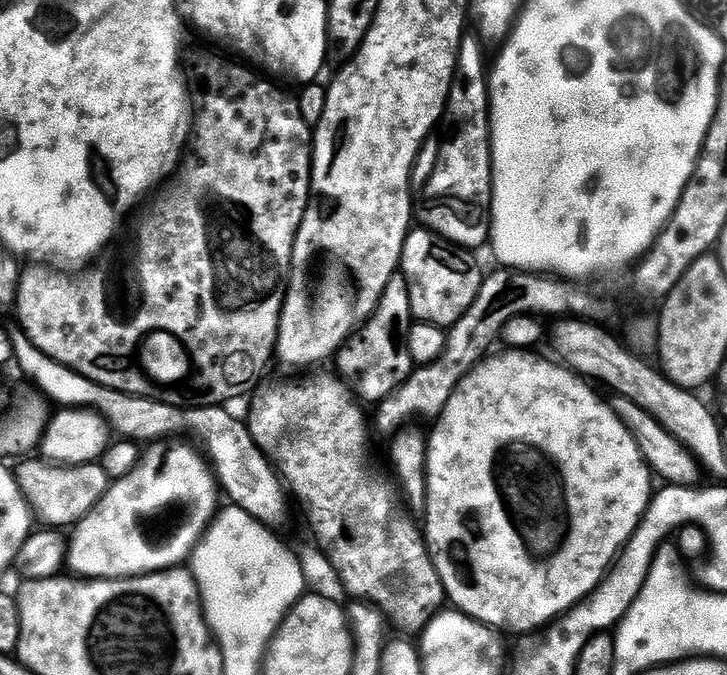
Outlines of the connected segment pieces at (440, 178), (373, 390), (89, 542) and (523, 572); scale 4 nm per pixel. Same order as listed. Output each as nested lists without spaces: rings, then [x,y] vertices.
[[[468,34],[465,35],[464,39],[460,41],[460,57],[457,58],[456,60],[456,76],[452,80],[452,89],[450,90],[450,94],[448,95],[448,104],[444,108],[444,119],[442,121],[442,132],[444,128],[444,145],[441,146],[440,148],[440,153],[437,154],[436,160],[437,164],[433,166],[432,168],[432,173],[429,174],[428,176],[428,181],[425,182],[424,184],[424,201],[417,203],[414,208],[414,216],[415,219],[418,221],[419,227],[421,228],[427,228],[428,231],[436,233],[437,236],[441,236],[443,240],[449,240],[451,244],[455,244],[465,250],[477,250],[476,248],[480,248],[489,243],[490,240],[490,233],[492,231],[492,113],[490,111],[490,76],[489,73],[486,71],[486,64],[484,68],[484,52],[485,49],[482,47],[481,41],[477,39],[475,35]]]
[[[394,275],[390,278],[372,317],[348,337],[334,360],[334,364],[340,367],[338,372],[344,383],[361,401],[379,402],[389,399],[408,381],[414,371],[408,349],[408,335],[413,323],[408,283],[404,275]]]
[[[172,448],[160,465],[141,462],[127,476],[115,481],[99,505],[75,525],[73,532],[76,533],[70,536],[67,567],[72,567],[76,571],[73,573],[80,578],[119,580],[146,576],[149,572],[165,572],[168,568],[183,565],[195,553],[196,545],[203,540],[205,532],[212,527],[222,501],[213,469],[201,456],[192,448]]]
[[[507,350],[508,352],[500,352],[497,356],[492,354],[485,355],[484,359],[471,368],[466,374],[466,378],[462,378],[462,382],[454,390],[454,394],[450,394],[450,402],[446,402],[446,406],[442,410],[442,414],[435,417],[432,428],[432,436],[427,437],[428,442],[428,491],[426,493],[426,509],[428,513],[424,516],[424,524],[422,520],[422,535],[428,546],[428,553],[432,555],[434,566],[438,570],[438,578],[442,582],[447,599],[452,600],[457,609],[465,616],[472,617],[482,624],[489,625],[493,629],[503,630],[502,628],[524,628],[520,630],[539,630],[552,623],[553,620],[564,615],[569,608],[575,608],[580,601],[591,596],[593,590],[597,588],[608,574],[609,568],[612,567],[614,561],[619,557],[623,547],[628,543],[628,539],[636,532],[636,528],[645,519],[644,511],[649,511],[652,497],[654,495],[654,487],[652,488],[652,480],[654,481],[654,473],[648,467],[648,463],[644,461],[644,456],[640,452],[640,448],[636,444],[636,439],[628,432],[626,426],[622,426],[622,422],[614,414],[611,403],[600,401],[600,396],[595,392],[597,389],[585,377],[576,375],[571,368],[564,367],[559,362],[550,362],[543,359],[540,354],[532,350]]]

